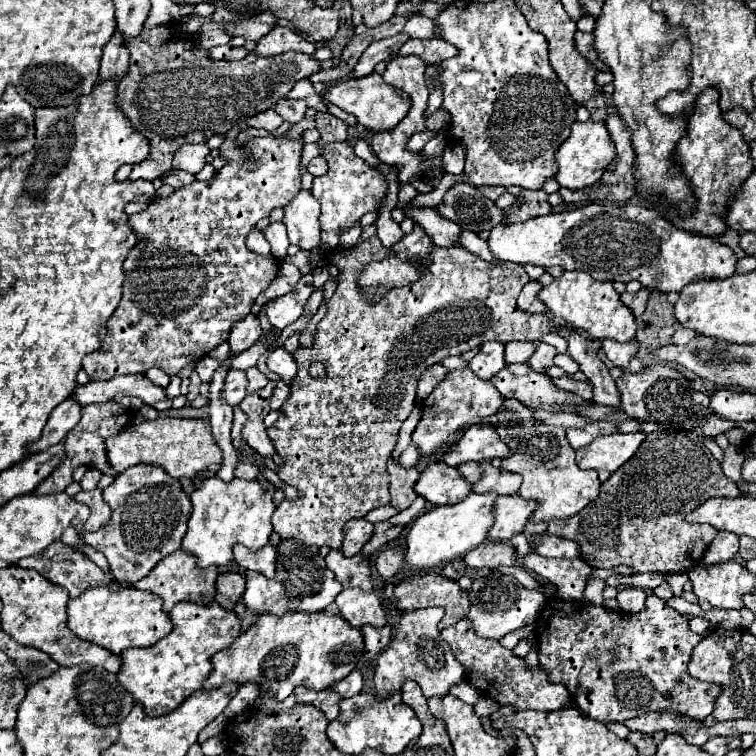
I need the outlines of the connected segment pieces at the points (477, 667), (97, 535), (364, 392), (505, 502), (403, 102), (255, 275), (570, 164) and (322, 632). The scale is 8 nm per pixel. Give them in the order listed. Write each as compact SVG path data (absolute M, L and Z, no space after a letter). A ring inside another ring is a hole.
M462 618L454 626L442 630L440 638L450 644L454 658L464 666L468 684L472 684L480 694L496 700L500 706L512 706L516 712L520 712L520 710L554 712L554 710L564 708L572 700L570 692L568 692L568 688L564 688L564 684L548 682L546 668L542 668L542 666L530 668L524 658L520 658L512 650L504 648L498 640L480 638L474 632L472 622L468 618Z
M136 464L128 468L104 490L104 500L112 510L110 522L98 532L84 532L82 538L108 558L110 570L120 584L138 582L164 556L180 548L192 504L180 482L168 476L162 468L148 464Z
M378 236L358 242L348 250L334 248L332 252L324 252L324 258L340 268L338 288L328 302L326 316L318 322L314 344L300 346L294 352L298 374L290 384L292 394L278 410L278 422L268 428L268 436L272 438L278 456L284 460L284 466L280 466L276 474L282 482L302 492L302 498L296 502L284 500L274 510L272 526L284 540L294 540L296 544L306 546L338 548L346 520L364 518L370 510L390 502L386 462L396 444L402 422L410 416L416 404L416 380L424 368L444 360L446 356L464 354L466 350L478 348L488 340L502 344L512 340L534 342L550 330L546 314L530 314L520 310L516 304L522 286L530 280L524 266L486 262L460 246L434 246L428 260L424 260L426 270L418 282L388 290L378 302L370 302L358 284L358 276L366 270L366 264L382 260L388 254L390 250L382 246ZM312 362L322 362L326 366L324 380L314 380L308 376L308 366Z
M518 494L514 496L500 496L494 504L494 524L490 526L486 538L490 542L504 540L508 542L512 534L524 530L528 516L536 510L534 500L524 500Z
M376 72L368 74L364 80L344 80L344 82L340 82L340 84L334 84L334 86L324 94L324 98L326 98L330 104L342 108L344 112L356 116L356 120L358 120L364 128L374 130L374 132L382 132L382 130L392 130L392 128L396 128L396 126L406 118L406 114L408 114L408 110L410 110L410 104L412 104L412 100L410 100L408 94L404 94L404 92L398 90L398 88L392 88L390 84L384 84L382 76L376 74Z
M222 136L222 140L224 142L222 142L218 152L220 152L220 158L226 160L226 164L220 170L216 170L216 174L210 180L192 182L190 186L174 190L168 198L158 198L156 196L148 204L148 208L144 212L128 216L128 226L138 236L138 244L132 246L130 254L124 260L124 276L126 278L124 278L124 284L122 284L122 300L120 300L118 308L114 310L112 318L108 320L108 334L106 334L102 346L96 352L88 354L84 358L84 362L82 362L82 368L90 376L90 380L110 380L110 378L120 376L120 374L144 374L150 368L160 368L166 374L178 374L186 364L200 360L210 350L214 350L218 344L222 344L228 338L228 332L230 332L232 324L238 322L240 316L244 316L244 312L248 312L248 308L252 308L258 294L264 292L272 284L272 280L276 278L276 274L278 274L276 260L272 260L272 256L264 256L264 254L248 250L246 238L256 228L256 222L260 218L270 216L270 212L274 208L284 208L288 204L288 200L292 200L300 192L300 172L298 172L300 152L302 152L300 136L296 140L288 140L288 138L252 138L252 140L246 140L242 144L238 144L238 140L230 138L230 136Z
M574 122L572 124L572 134L566 142L560 144L560 148L556 150L556 182L562 188L570 188L570 190L580 190L580 188L588 188L594 182L600 180L600 176L604 174L604 168L612 162L614 158L614 148L612 148L612 140L608 136L608 130L604 128L604 122Z
M292 612L286 618L278 616L260 616L256 622L242 632L228 648L220 650L218 654L212 656L214 670L204 682L204 690L214 690L222 684L234 682L234 684L246 684L254 682L260 686L260 696L272 694L276 700L286 700L296 686L304 686L308 690L326 690L334 684L338 684L342 678L346 678L356 664L362 658L362 630L352 628L342 616L332 614L332 612L314 612L314 614L304 614L304 612Z

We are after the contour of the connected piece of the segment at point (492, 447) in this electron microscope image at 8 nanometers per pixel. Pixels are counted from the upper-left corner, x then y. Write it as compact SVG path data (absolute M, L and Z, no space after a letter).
M480 422L472 424L464 432L464 436L444 456L444 462L448 466L460 466L470 460L486 462L492 458L506 458L510 454L512 450L506 446L506 442L502 442L494 426L490 422Z

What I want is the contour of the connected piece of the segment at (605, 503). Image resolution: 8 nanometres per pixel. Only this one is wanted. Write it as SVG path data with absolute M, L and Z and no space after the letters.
M656 430L646 434L636 454L622 468L612 472L612 476L602 484L596 500L592 500L584 510L568 520L552 520L552 524L546 528L546 534L574 540L580 546L584 562L592 568L616 568L624 564L630 566L634 574L690 572L702 562L704 552L716 538L718 530L706 524L690 524L686 520L686 514L690 514L692 508L698 508L706 500L718 496L738 498L740 490L736 484L732 484L732 480L724 476L718 460L712 458L702 438L690 430Z

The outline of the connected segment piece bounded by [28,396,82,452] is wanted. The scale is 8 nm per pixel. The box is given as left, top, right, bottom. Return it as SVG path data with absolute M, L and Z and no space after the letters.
M68 396L62 404L58 404L52 412L52 416L48 418L48 424L44 426L44 432L40 436L40 440L36 440L36 444L32 444L32 448L28 448L30 452L38 452L38 450L46 450L52 444L58 444L66 438L66 434L80 422L80 414L82 406L74 400L74 396Z

